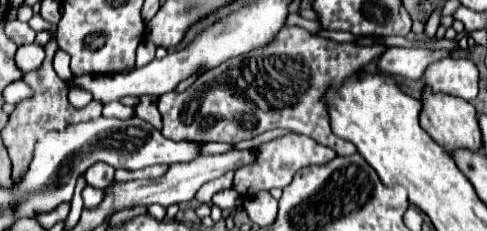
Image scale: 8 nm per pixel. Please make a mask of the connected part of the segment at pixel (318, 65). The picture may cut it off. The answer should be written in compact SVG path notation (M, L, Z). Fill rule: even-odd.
M298 26L284 28L268 46L250 50L230 62L222 62L216 70L202 74L188 90L160 96L158 110L164 122L162 134L176 142L236 144L240 140L252 140L266 130L282 128L306 134L336 150L338 156L350 156L356 152L356 146L332 134L328 112L320 98L328 86L342 84L344 78L360 70L384 50L384 46L360 48L350 42L338 44L312 36Z

